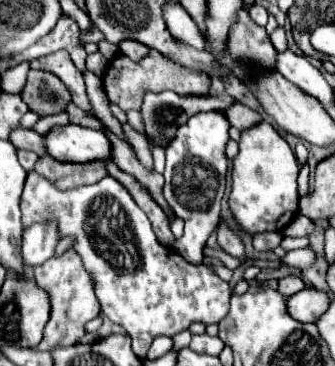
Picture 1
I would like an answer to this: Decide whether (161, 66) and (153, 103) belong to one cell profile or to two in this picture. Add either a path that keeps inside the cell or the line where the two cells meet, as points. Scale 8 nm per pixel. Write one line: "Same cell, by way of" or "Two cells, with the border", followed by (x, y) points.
Two cells, with the border (141, 111), (144, 96), (147, 93), (160, 93), (165, 91), (172, 91), (178, 94), (178, 96), (183, 97), (206, 97), (207, 95), (211, 95)

